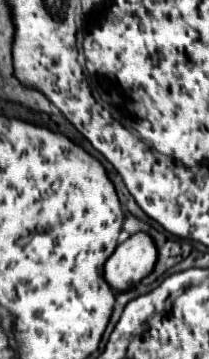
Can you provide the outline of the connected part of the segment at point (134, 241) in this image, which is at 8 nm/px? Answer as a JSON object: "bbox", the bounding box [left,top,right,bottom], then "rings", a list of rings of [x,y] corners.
{"bbox":[103,233,157,291],"rings":[[[135,233],[125,243],[117,245],[105,261],[103,277],[113,291],[127,291],[153,271],[157,261],[155,243],[147,233]]]}

